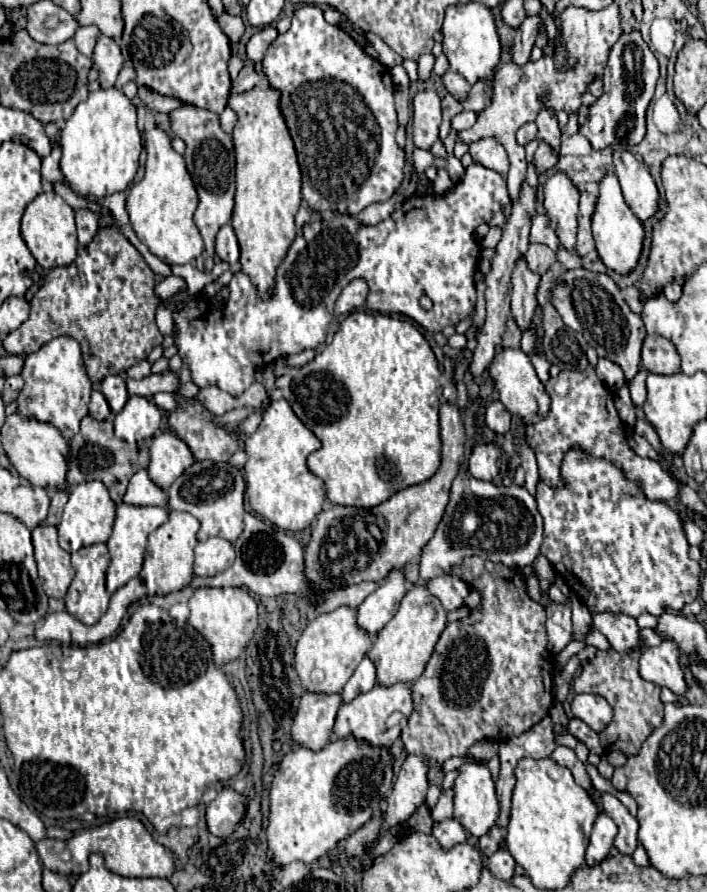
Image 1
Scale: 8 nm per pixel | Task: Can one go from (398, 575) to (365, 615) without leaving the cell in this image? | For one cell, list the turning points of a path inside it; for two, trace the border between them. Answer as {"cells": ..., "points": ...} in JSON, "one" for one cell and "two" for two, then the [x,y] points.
{"cells":"one","points":[[385,599]]}

